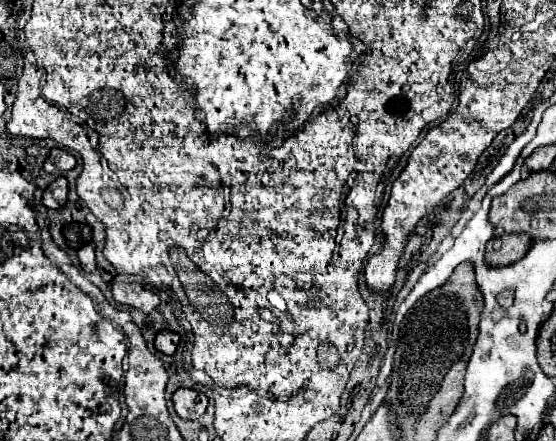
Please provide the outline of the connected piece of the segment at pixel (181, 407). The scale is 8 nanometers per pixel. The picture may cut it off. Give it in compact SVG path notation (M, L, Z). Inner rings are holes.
M177 389L173 393L173 407L181 419L199 419L207 409L207 397L193 389Z

